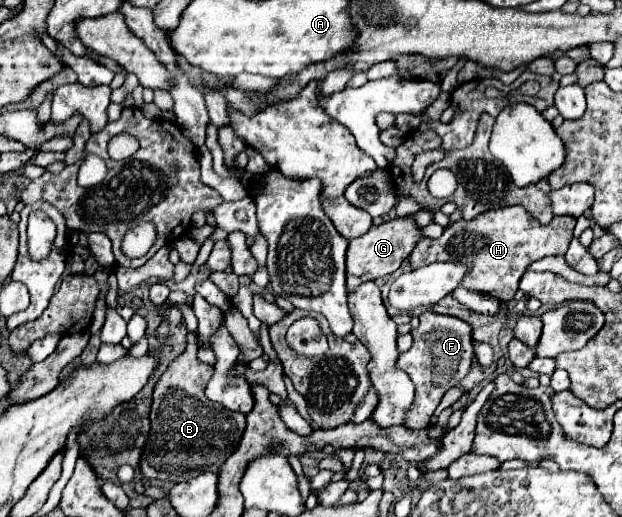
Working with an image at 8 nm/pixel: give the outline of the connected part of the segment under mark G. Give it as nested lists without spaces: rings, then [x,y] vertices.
[[[414,215],[396,217],[396,219],[384,221],[380,225],[372,225],[370,231],[366,231],[364,235],[352,239],[350,245],[348,245],[348,253],[346,253],[348,291],[356,289],[364,281],[378,279],[378,277],[394,273],[402,265],[402,261],[410,255],[410,251],[416,247],[416,243],[420,239],[422,239],[422,229],[418,227]]]

